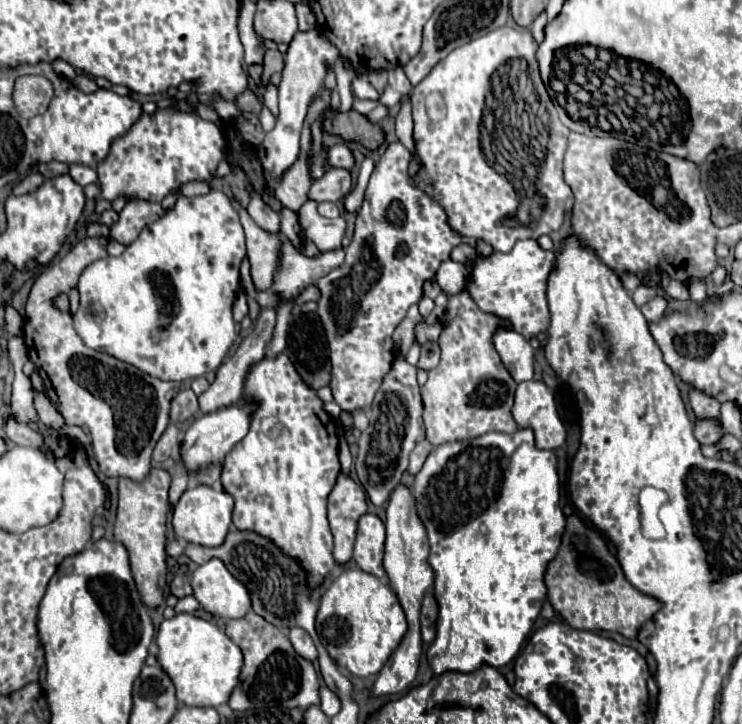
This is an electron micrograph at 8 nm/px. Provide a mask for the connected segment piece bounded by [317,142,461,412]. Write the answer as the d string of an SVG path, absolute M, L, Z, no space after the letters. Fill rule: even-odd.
M391 142L387 146L387 150L375 164L365 192L365 202L357 212L353 240L345 248L345 262L317 282L317 288L321 290L321 300L317 302L317 316L323 322L333 364L331 390L335 402L349 412L371 406L375 392L383 382L383 376L391 370L393 364L393 330L405 318L409 306L421 300L423 282L435 278L439 264L449 260L451 250L461 244L461 236L457 236L457 232L453 232L449 224L445 224L443 208L439 204L433 204L429 196L421 196L421 192L413 188L409 178L409 162L411 152L401 142Z

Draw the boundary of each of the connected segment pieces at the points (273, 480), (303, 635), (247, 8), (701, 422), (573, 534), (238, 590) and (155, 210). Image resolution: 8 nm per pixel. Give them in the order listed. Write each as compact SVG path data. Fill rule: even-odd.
M281 352L277 358L265 356L249 368L243 386L243 396L257 408L251 416L249 434L241 442L237 442L233 450L225 456L221 470L221 484L225 492L235 498L233 524L241 530L253 530L261 532L261 536L269 536L269 540L273 540L283 552L289 552L289 556L301 560L309 576L309 584L315 586L325 576L329 576L335 566L333 534L327 522L327 496L333 490L333 484L341 472L337 458L337 422L323 410L323 400L317 396L317 390L309 388L303 382L285 352ZM263 416L275 416L283 424L283 430L275 440L267 438L261 432L259 422Z
M291 628L289 638L291 638L291 644L293 644L293 648L295 648L295 652L297 652L299 656L303 656L303 658L309 660L309 662L315 662L315 660L317 660L317 648L315 648L313 640L309 638L309 634L307 634L305 630L301 630L301 628Z
M243 2L241 12L239 12L239 36L245 46L245 62L247 64L261 64L263 62L263 48L259 44L255 30L253 30L253 14L255 14L255 4Z
M697 418L695 436L701 444L717 444L723 436L723 426L719 420L713 420L713 418Z
M577 514L567 518L561 548L547 566L545 584L551 606L569 626L581 630L617 630L625 638L637 638L641 624L661 608L659 600L645 596L625 580L605 538Z
M217 558L201 564L191 574L191 588L199 604L215 616L241 618L251 610L247 588L233 580L225 564Z
M129 200L125 204L125 208L119 212L119 220L111 226L111 236L117 242L129 246L147 224L155 222L163 214L165 214L165 210L157 202Z

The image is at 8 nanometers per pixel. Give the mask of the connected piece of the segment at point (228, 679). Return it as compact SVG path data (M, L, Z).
M175 614L171 620L163 620L163 624L159 626L157 646L157 662L173 680L179 702L213 708L227 702L239 680L243 654L241 648L235 646L221 628L193 614Z

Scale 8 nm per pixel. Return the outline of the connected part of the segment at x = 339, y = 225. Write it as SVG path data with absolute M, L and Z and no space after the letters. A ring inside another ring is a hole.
M307 200L299 210L299 224L303 220L303 234L315 246L319 252L327 252L341 246L341 238L345 234L345 222L341 218L327 220L319 215L318 204L313 200Z

